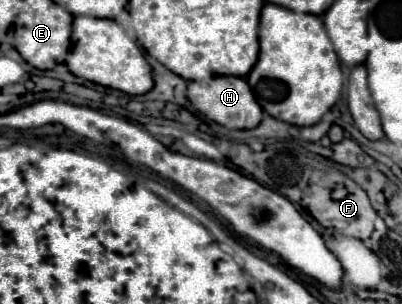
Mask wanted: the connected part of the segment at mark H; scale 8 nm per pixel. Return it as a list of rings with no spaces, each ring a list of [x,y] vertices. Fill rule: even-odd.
[[[213,77],[209,81],[191,81],[187,87],[187,97],[193,107],[209,121],[215,121],[227,129],[253,129],[259,125],[263,109],[253,97],[251,87],[243,77]]]

